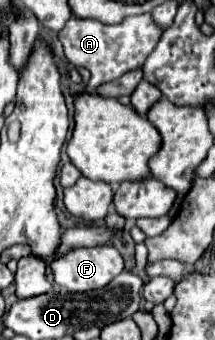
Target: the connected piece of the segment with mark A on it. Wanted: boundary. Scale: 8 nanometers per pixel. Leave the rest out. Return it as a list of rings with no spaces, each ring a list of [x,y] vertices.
[[[72,16],[68,24],[58,32],[58,40],[64,46],[64,56],[74,66],[84,66],[90,70],[90,80],[84,92],[92,94],[100,84],[116,80],[124,72],[142,68],[146,56],[154,50],[162,36],[162,30],[154,24],[152,16],[130,16],[130,20],[122,20],[122,24],[106,26],[98,24],[98,20],[82,20]]]

